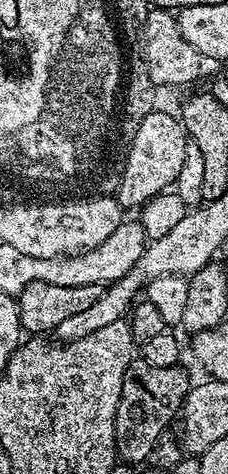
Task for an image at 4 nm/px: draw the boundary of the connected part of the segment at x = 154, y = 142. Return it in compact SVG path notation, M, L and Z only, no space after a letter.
M162 108L151 110L138 119L135 135L129 138L127 162L124 164L123 179L117 191L119 205L124 208L142 208L158 194L170 191L176 185L178 173L185 161L189 143L187 130L178 117L166 114Z

